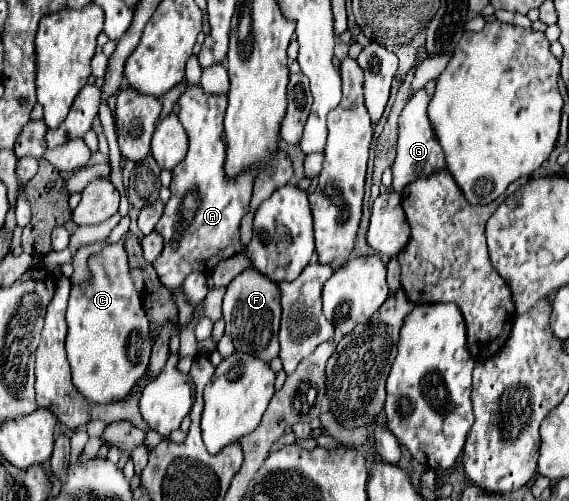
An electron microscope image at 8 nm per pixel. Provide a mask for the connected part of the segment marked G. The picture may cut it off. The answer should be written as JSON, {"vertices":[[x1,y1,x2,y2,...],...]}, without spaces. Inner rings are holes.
{"vertices":[[419,89,417,93,411,95,407,105,401,111,399,117,399,141,397,141,397,157,393,163,393,191,401,193,401,189,415,179,421,179,425,175,435,173,437,169,445,167,445,157,443,149,439,145,439,139,431,127,431,121,427,117,427,105,429,105,429,95,425,89]]}

